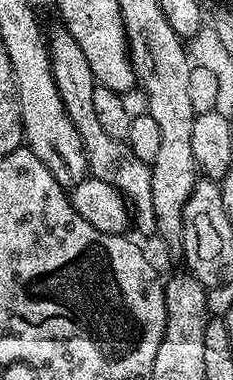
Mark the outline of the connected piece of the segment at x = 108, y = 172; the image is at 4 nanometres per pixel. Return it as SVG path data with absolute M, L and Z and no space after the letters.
M56 27L47 35L49 58L51 59L51 75L55 79L55 87L59 91L59 99L63 99L63 107L75 123L75 131L79 131L79 139L83 143L85 158L89 164L89 173L98 177L103 183L111 183L123 194L129 203L131 221L141 233L153 233L157 227L155 207L151 204L151 171L150 165L143 163L131 151L126 142L111 139L107 131L103 131L99 119L95 115L95 87L98 85L91 71L91 63L87 63L87 55L83 55L83 47L75 43L75 35L63 27Z

